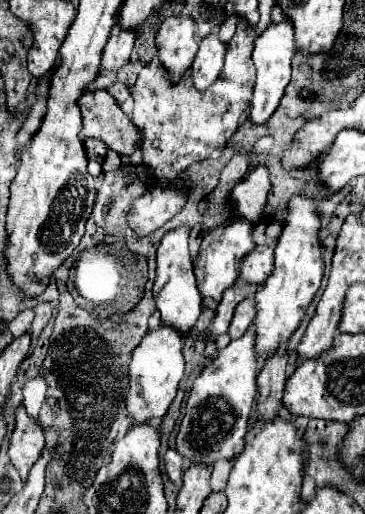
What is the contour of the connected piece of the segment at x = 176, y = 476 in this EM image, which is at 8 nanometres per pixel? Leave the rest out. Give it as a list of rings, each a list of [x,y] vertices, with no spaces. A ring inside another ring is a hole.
[[[174,449],[166,451],[166,455],[164,455],[164,467],[166,467],[168,477],[174,483],[182,481],[182,457],[178,455],[178,451],[174,451]]]

